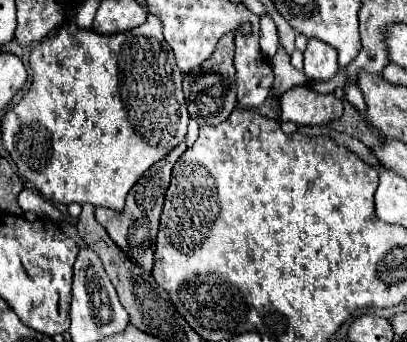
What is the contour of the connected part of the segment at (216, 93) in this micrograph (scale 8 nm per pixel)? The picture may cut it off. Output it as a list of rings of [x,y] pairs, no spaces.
[[[227,34],[227,36],[223,36],[219,40],[217,50],[213,52],[213,56],[205,64],[201,64],[195,70],[187,72],[185,80],[183,80],[183,92],[185,92],[189,116],[195,118],[199,122],[199,126],[203,126],[203,124],[219,124],[219,122],[227,120],[227,116],[235,110],[235,106],[237,106],[237,90],[233,88],[233,80],[235,80],[233,36]]]

